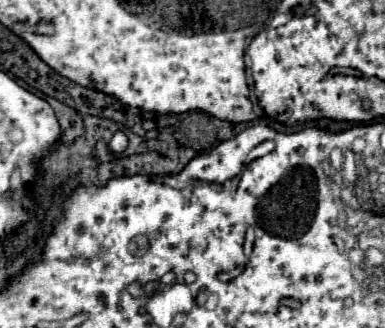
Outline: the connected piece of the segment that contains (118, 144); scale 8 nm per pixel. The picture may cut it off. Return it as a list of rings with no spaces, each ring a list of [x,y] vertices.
[[[120,131],[114,133],[114,137],[112,137],[110,145],[108,145],[108,151],[110,153],[124,153],[126,147],[128,147],[128,137],[124,133],[120,133]]]

